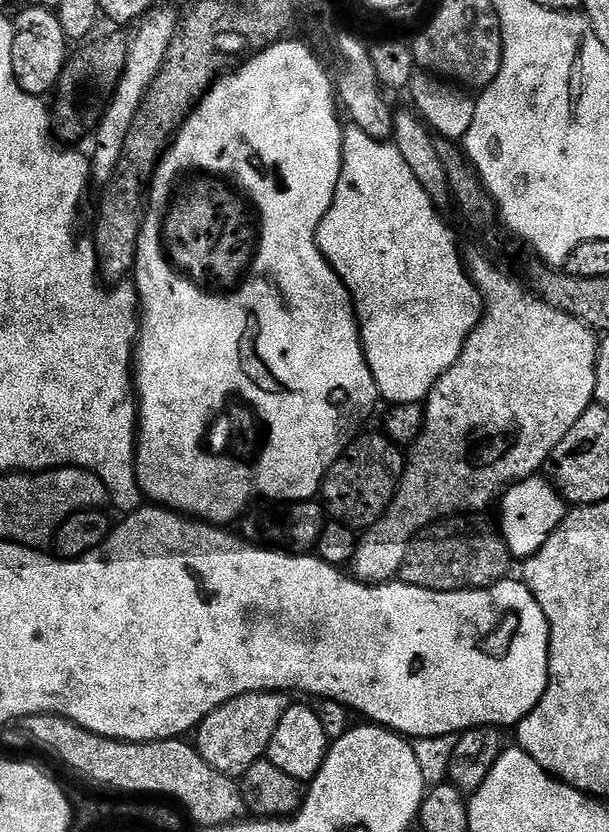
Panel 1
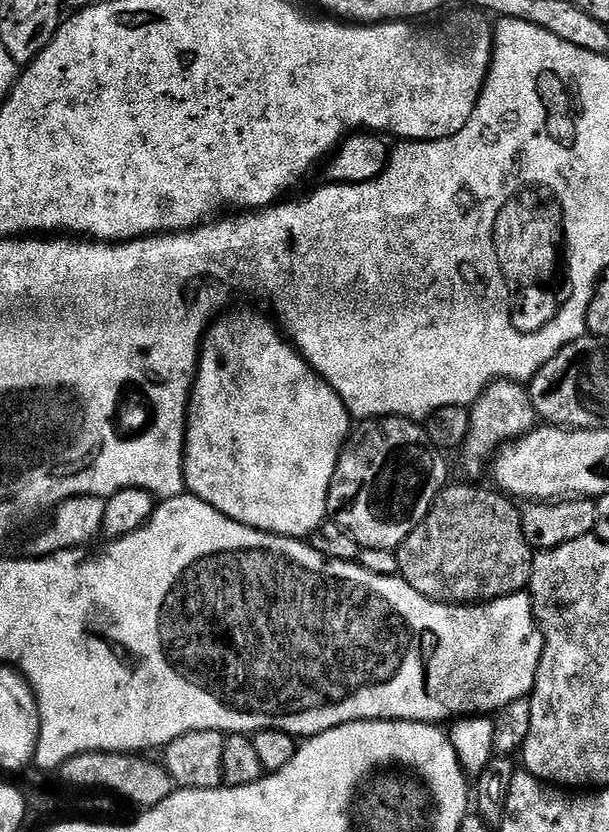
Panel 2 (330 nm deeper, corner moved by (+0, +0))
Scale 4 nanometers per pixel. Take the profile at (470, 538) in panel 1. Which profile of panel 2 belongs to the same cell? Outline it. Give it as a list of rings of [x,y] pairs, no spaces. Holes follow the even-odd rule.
[[[449,483],[436,495],[426,518],[395,549],[400,579],[418,590],[418,594],[427,600],[436,600],[440,604],[475,606],[523,593],[531,585],[534,549],[526,542],[526,534],[522,534],[521,509],[503,492],[489,488]]]

